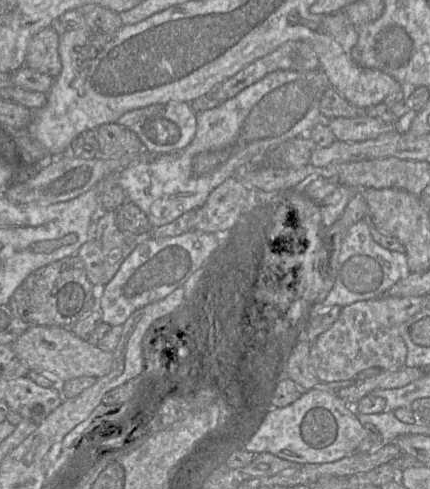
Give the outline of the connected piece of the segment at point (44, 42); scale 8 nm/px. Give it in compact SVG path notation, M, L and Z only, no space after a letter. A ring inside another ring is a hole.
M51 27L37 32L29 43L25 66L56 78L62 70L59 37L60 35Z

